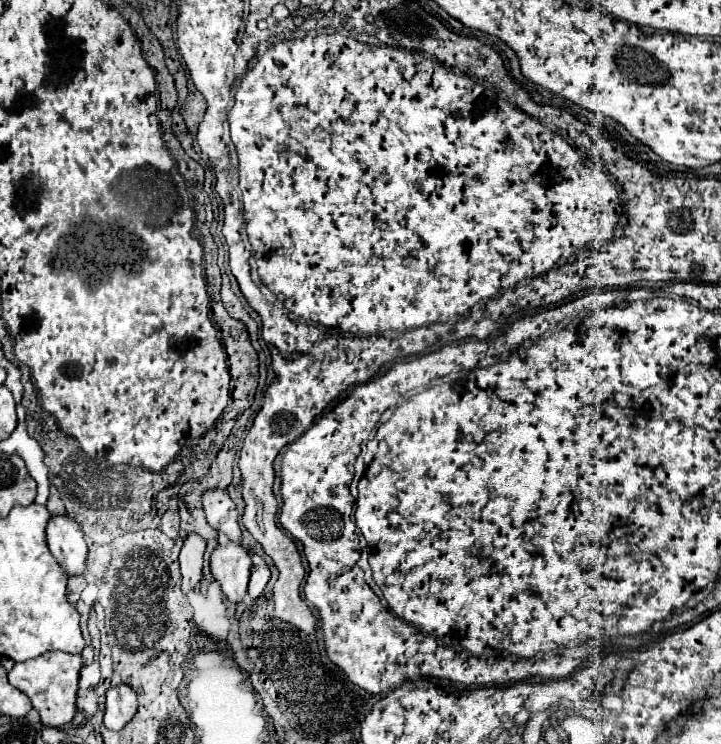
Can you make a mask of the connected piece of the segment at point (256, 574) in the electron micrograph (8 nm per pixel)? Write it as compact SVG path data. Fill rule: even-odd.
M253 555L253 569L251 569L251 581L249 581L249 591L247 591L251 599L257 599L263 593L269 577L271 573L269 573L267 563L259 555Z

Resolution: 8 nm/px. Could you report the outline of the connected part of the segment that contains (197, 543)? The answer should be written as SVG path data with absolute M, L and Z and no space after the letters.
M189 533L179 553L179 565L183 575L183 591L187 593L201 581L201 567L203 567L203 553L205 553L205 539L199 533Z

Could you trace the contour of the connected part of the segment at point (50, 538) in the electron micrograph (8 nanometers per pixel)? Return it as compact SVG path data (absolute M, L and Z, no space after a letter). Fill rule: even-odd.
M51 515L45 533L51 555L59 561L67 575L83 573L87 559L87 543L79 525L65 515Z

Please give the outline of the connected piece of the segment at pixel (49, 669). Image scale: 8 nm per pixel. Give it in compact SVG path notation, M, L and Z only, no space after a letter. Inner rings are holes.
M51 651L47 655L35 657L31 661L15 663L15 667L9 671L9 683L31 699L43 725L63 727L63 725L71 723L77 713L75 699L77 699L77 689L79 689L79 669L81 667L83 667L81 655Z

